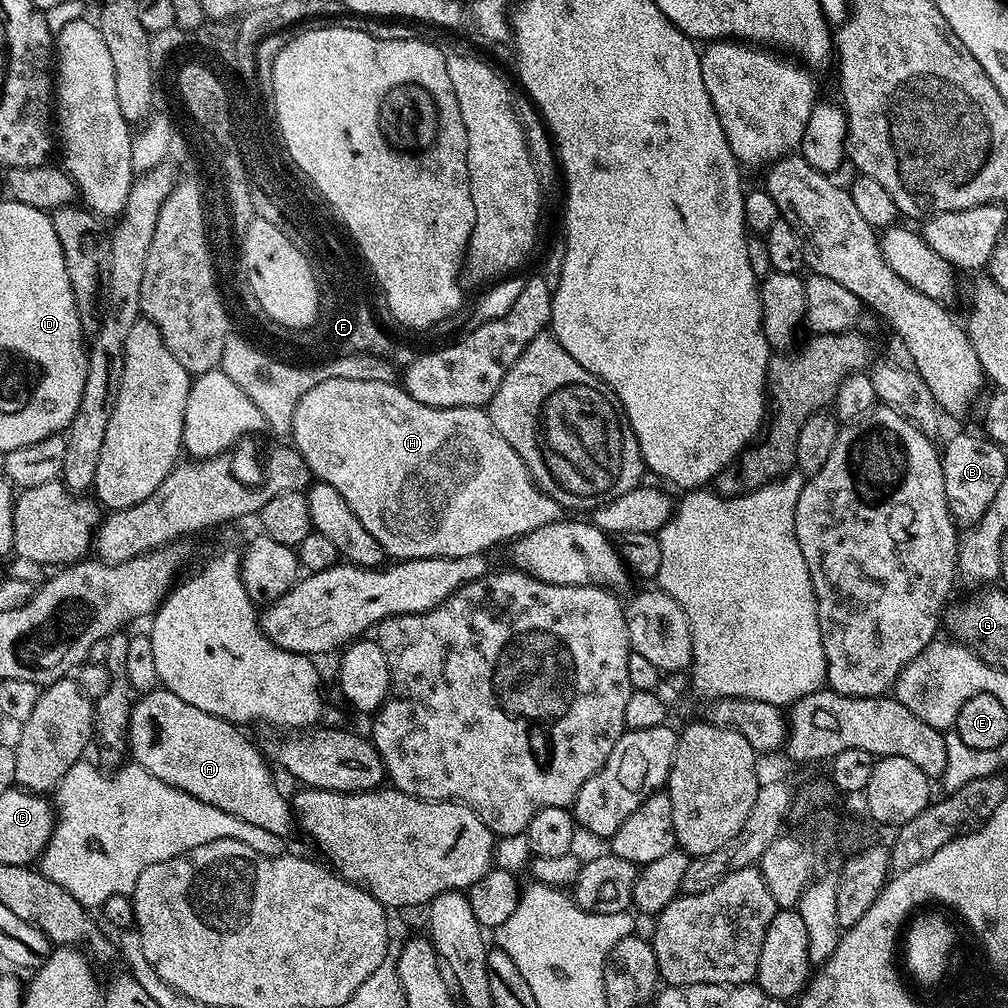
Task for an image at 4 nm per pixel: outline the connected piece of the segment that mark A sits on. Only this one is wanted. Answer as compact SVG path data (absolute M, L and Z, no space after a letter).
M160 686L151 692L145 692L132 705L130 722L128 723L128 746L130 756L135 763L142 765L154 778L206 802L210 806L218 806L218 810L226 810L226 814L234 814L242 818L242 822L250 822L250 826L262 826L270 834L288 838L292 828L294 832L294 808L282 793L276 789L272 781L272 772L268 769L269 761L252 745L243 727L231 724L229 720L218 718L214 714L206 714L206 710L198 710L198 706L190 706L190 702L182 702L178 694Z

